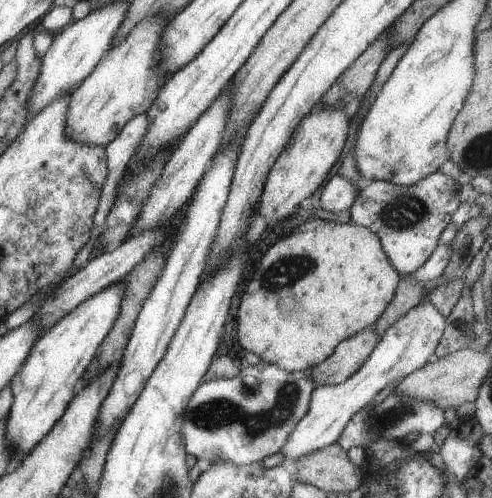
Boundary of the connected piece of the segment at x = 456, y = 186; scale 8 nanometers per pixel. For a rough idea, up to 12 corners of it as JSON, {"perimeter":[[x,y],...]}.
{"perimeter":[[462,181],[367,182],[351,224],[378,234],[401,276],[438,247]]}

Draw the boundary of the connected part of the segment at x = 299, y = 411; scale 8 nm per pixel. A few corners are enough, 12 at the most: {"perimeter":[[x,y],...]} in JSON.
{"perimeter":[[248,366],[186,402],[197,462],[260,463],[286,444],[315,388]]}

